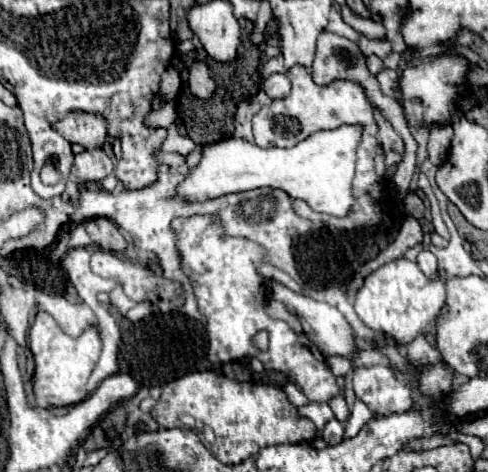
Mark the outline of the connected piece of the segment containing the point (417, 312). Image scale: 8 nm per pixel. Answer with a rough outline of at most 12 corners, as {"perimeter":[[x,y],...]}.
{"perimeter":[[391,261],[355,295],[359,319],[401,345],[435,325],[445,281]]}

